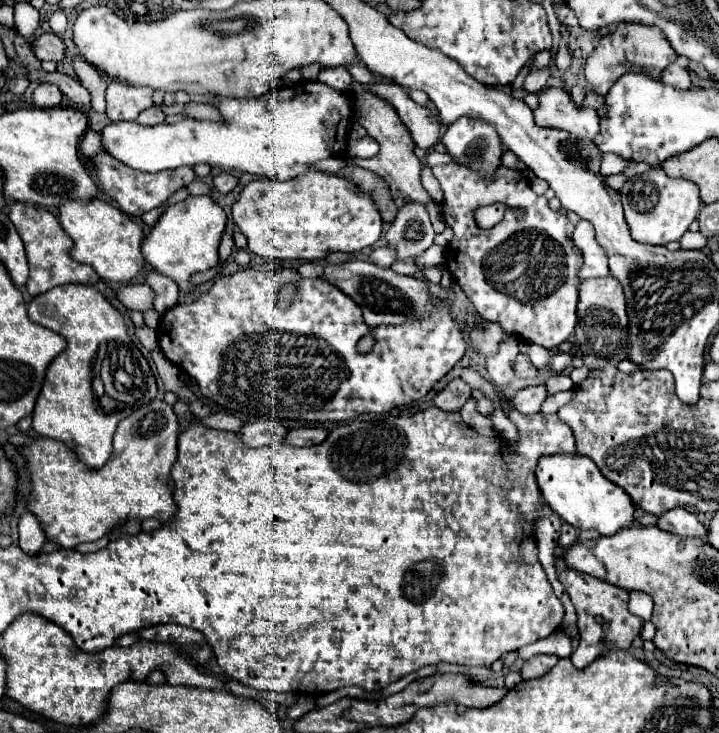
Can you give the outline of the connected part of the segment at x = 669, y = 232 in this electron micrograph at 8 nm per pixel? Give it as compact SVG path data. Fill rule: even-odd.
M660 167L642 175L630 177L620 189L624 217L630 225L630 233L640 243L666 245L668 241L680 241L690 223L698 217L702 201L696 185L686 179L670 179Z

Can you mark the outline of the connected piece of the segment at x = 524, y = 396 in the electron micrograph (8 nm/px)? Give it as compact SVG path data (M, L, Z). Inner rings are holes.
M536 385L536 387L526 387L526 389L520 389L512 403L516 409L520 409L522 413L526 415L532 415L532 413L538 413L542 403L546 401L548 397L548 391L546 391L546 385Z

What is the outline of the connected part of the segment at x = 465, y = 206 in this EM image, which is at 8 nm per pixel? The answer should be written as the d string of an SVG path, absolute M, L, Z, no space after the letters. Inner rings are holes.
M442 165L434 167L434 177L440 181L444 191L444 205L442 215L444 221L452 225L454 239L448 245L450 261L448 269L464 289L466 297L472 301L474 309L486 321L498 321L504 331L522 337L524 341L538 343L546 349L554 349L564 343L576 325L576 303L578 303L578 287L580 281L572 275L572 269L580 269L584 259L582 253L572 245L572 231L574 225L566 219L566 215L552 211L548 207L546 197L536 195L530 189L524 173L500 167L494 177L482 177L480 173L472 173L468 167L458 165ZM502 203L506 205L504 219L490 229L480 229L474 219L474 211L482 205ZM512 209L524 209L526 217L518 219Z

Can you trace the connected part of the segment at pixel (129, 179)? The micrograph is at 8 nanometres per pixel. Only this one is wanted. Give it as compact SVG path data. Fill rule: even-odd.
M98 153L94 157L94 165L96 165L96 173L98 173L98 183L100 189L112 197L118 207L134 217L144 215L150 209L156 209L158 205L162 205L174 191L186 187L188 183L192 183L196 179L194 171L190 167L180 167L180 169L172 169L172 171L160 171L160 173L142 173L136 171L120 161L116 161L110 153Z

